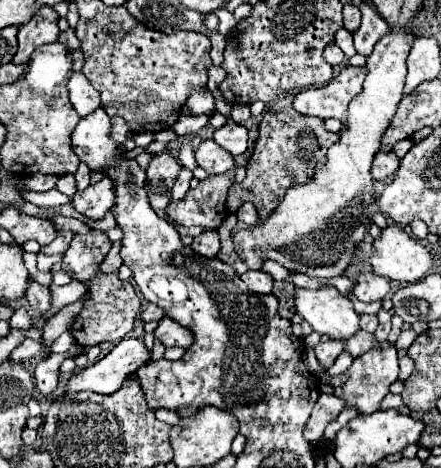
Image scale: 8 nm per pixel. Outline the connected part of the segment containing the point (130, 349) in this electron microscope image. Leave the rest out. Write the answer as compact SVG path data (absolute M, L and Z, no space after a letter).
M125 337L95 365L73 373L65 389L67 393L95 391L101 395L111 395L123 385L125 377L133 375L141 365L149 361L151 351L145 349L143 341L135 337Z

